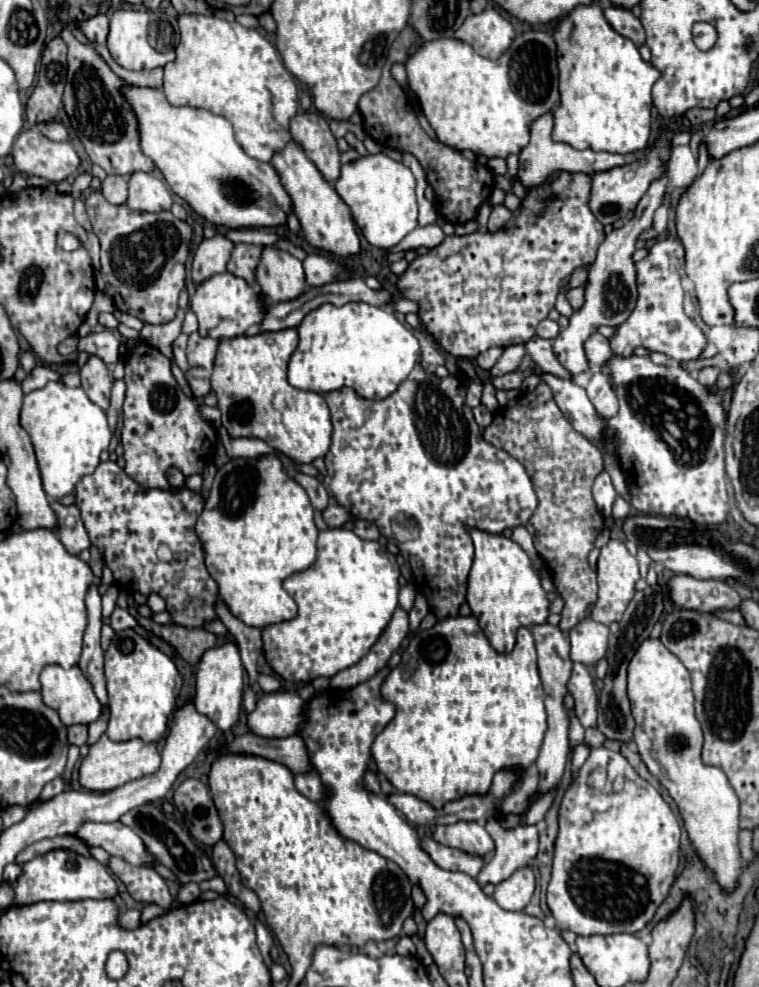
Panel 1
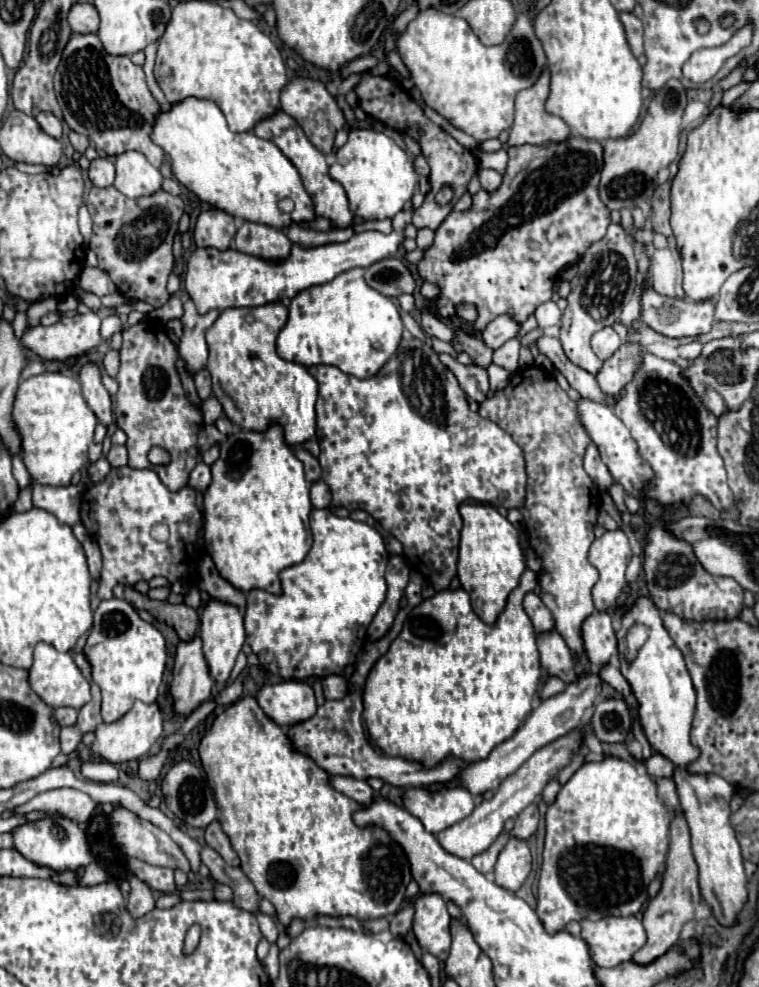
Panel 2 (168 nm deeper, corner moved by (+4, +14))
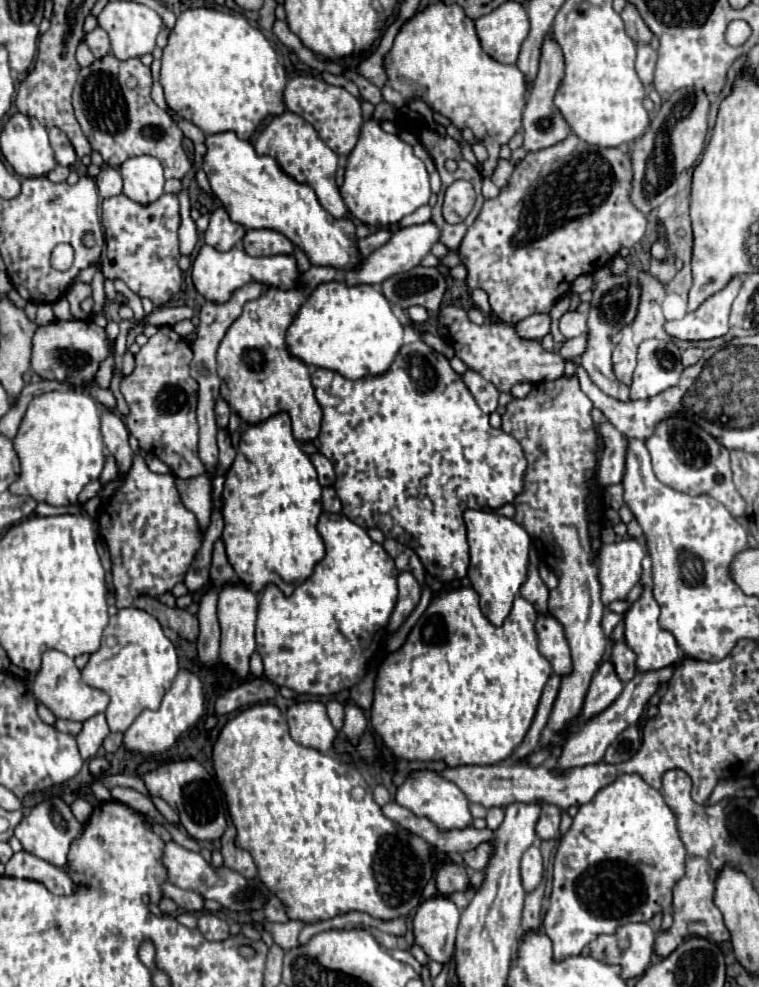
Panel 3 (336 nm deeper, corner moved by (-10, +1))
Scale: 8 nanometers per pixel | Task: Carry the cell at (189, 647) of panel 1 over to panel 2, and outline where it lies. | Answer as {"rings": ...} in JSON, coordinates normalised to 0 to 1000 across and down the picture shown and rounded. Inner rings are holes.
{"rings":[[[198,609],[195,615],[211,615],[208,623],[224,633],[232,637],[232,641],[237,643],[237,647],[242,649],[250,649],[258,639],[261,639],[261,621],[258,617],[248,615],[248,613],[227,613],[221,609]]]}

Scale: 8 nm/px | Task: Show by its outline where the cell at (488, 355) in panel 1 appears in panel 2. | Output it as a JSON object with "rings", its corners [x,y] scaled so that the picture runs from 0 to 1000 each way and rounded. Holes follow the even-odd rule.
{"rings":[[[659,319],[640,329],[640,333],[635,335],[635,343],[643,352],[656,354],[667,345],[682,341],[682,337],[685,337],[685,327],[675,319]]]}

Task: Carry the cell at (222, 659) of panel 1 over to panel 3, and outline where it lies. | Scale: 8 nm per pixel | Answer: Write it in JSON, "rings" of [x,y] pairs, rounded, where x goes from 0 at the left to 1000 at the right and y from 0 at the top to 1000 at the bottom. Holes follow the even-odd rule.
{"rings":[[[300,592],[290,598],[290,606],[287,606],[287,628],[290,628],[290,636],[292,636],[290,669],[314,687],[327,685],[327,671],[329,671],[329,665],[337,661],[337,648],[335,648],[337,616],[340,616],[340,606],[324,594]]]}

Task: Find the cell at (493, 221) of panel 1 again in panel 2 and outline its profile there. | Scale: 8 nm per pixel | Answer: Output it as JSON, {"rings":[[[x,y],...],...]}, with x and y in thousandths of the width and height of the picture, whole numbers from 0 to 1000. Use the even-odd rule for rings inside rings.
{"rings":[[[632,171],[632,185],[635,185],[635,191],[640,194],[651,194],[659,189],[661,185],[661,177],[651,171]]]}

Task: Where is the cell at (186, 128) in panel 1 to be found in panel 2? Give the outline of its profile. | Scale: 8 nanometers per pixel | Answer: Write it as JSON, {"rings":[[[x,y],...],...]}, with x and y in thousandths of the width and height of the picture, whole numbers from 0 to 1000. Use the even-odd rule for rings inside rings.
{"rings":[[[250,98],[235,106],[227,106],[224,114],[211,114],[211,119],[206,119],[206,127],[200,131],[200,143],[219,153],[219,157],[227,165],[229,179],[240,187],[245,187],[250,194],[256,194],[274,208],[292,212],[292,214],[303,216],[306,220],[316,220],[316,222],[335,224],[335,226],[348,226],[348,228],[356,228],[364,232],[379,232],[385,224],[387,226],[401,226],[401,224],[406,226],[406,224],[416,222],[414,206],[411,206],[408,198],[403,196],[398,181],[395,181],[395,175],[385,167],[385,163],[379,163],[358,143],[348,143],[348,141],[337,139],[332,133],[306,135],[298,127],[292,112],[279,102]],[[377,200],[385,202],[390,208],[387,222],[385,222],[385,218],[372,216],[366,210],[366,204],[377,202]]]}

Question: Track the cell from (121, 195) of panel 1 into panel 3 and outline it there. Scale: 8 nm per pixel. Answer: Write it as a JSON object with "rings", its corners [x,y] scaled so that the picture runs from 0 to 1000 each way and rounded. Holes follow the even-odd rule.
{"rings":[[[134,168],[134,174],[126,178],[126,186],[129,186],[129,197],[134,201],[148,201],[161,197],[161,178],[148,168]]]}

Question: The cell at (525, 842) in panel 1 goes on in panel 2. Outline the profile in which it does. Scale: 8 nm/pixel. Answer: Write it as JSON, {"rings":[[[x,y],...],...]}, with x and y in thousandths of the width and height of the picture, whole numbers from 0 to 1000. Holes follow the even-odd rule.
{"rings":[[[706,814],[696,816],[696,818],[680,828],[680,832],[677,832],[680,838],[675,840],[675,846],[677,846],[677,848],[685,848],[685,850],[696,850],[696,848],[706,842],[709,830],[711,830],[711,826],[709,826],[709,816],[706,816]]]}

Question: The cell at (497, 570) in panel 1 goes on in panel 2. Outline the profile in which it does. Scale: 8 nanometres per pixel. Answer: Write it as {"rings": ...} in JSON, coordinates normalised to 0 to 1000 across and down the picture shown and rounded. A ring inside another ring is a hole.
{"rings":[[[609,510],[606,522],[611,532],[603,564],[603,587],[609,591],[609,597],[619,603],[627,623],[646,633],[661,621],[669,601],[682,593],[685,583],[693,576],[682,550],[682,536],[648,512]]]}

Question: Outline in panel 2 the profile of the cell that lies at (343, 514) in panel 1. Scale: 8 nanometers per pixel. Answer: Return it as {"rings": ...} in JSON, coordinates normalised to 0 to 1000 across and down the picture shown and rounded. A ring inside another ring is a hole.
{"rings":[[[414,487],[411,489],[411,493],[408,493],[408,508],[419,516],[427,516],[427,514],[435,512],[437,502],[435,502],[432,491],[427,491],[427,487]]]}

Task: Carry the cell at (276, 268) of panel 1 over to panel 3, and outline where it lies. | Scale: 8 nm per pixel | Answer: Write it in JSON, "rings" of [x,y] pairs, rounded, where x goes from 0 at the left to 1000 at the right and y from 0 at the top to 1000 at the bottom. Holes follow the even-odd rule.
{"rings":[[[327,233],[319,245],[321,255],[329,259],[387,257],[387,247],[364,233]]]}

